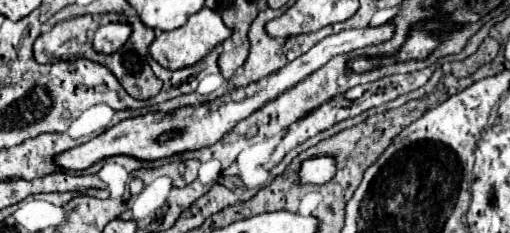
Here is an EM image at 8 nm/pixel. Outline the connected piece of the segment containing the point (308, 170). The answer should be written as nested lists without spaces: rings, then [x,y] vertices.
[[[320,156],[312,160],[304,160],[300,168],[300,180],[312,182],[312,184],[324,184],[328,182],[336,172],[334,160],[330,156]]]

